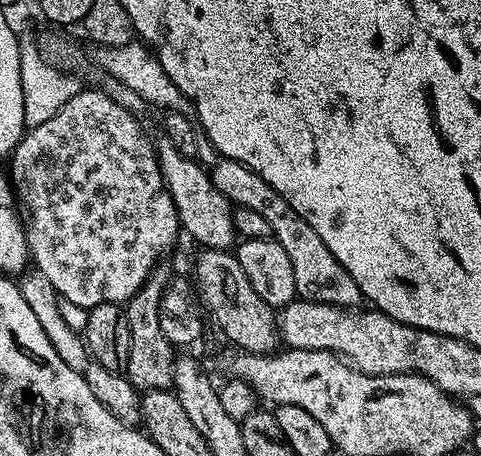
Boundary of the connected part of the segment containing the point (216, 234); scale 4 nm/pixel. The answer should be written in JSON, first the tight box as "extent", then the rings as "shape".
{"extent":[156,138,236,249],"shape":[[[165,138],[157,141],[156,151],[162,181],[166,184],[172,202],[176,206],[181,231],[185,235],[187,232],[196,243],[202,244],[198,246],[203,249],[233,249],[236,244],[236,233],[232,205],[225,194],[214,188],[214,183],[210,181],[209,171],[205,167],[202,169],[197,164],[199,162],[197,159],[180,154],[172,146],[172,142],[168,142]]]}

